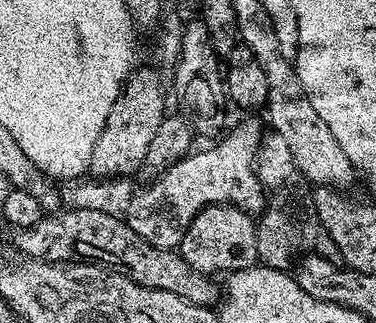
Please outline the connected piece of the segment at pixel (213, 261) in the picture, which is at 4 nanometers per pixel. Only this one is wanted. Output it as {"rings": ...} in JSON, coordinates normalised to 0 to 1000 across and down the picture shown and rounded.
{"rings":[[[556,635],[481,731],[476,780],[487,805],[535,848],[606,848],[622,833],[660,833],[684,808],[684,703],[676,675],[622,635]]]}

